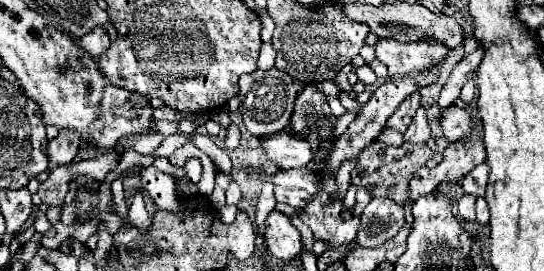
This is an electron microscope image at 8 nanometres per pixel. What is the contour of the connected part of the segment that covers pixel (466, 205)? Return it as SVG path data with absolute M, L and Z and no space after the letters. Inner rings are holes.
M462 196L458 200L458 212L464 220L476 220L476 212L474 212L474 206L476 206L476 198L474 196Z

